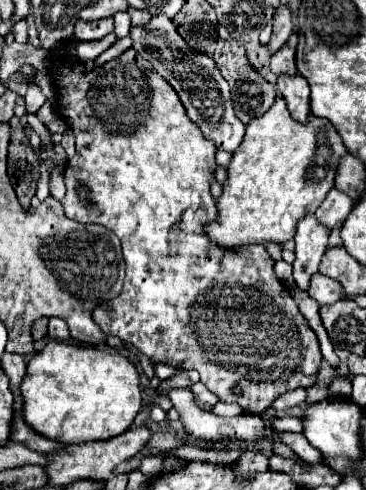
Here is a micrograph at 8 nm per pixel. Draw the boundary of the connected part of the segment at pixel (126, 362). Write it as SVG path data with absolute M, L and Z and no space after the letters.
M50 341L36 353L22 381L24 421L40 435L72 445L104 441L130 429L142 407L136 365L118 351Z

